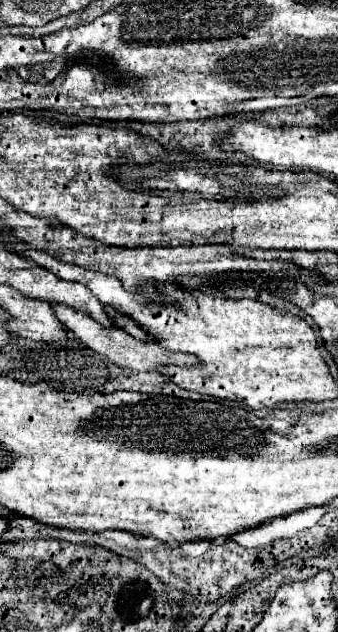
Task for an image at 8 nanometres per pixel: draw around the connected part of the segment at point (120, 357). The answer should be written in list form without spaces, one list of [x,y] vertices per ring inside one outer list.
[[[51,305],[57,319],[63,323],[63,327],[67,327],[67,331],[71,331],[79,341],[83,341],[89,349],[93,349],[95,353],[105,355],[109,361],[113,361],[119,367],[127,367],[133,371],[161,371],[165,365],[175,363],[173,359],[169,359],[165,353],[161,353],[159,357],[153,353],[153,343],[145,343],[139,341],[131,335],[127,335],[125,331],[117,329],[117,327],[103,327],[101,323],[97,323],[93,317],[89,317],[85,311],[79,309],[71,309],[67,305]]]

